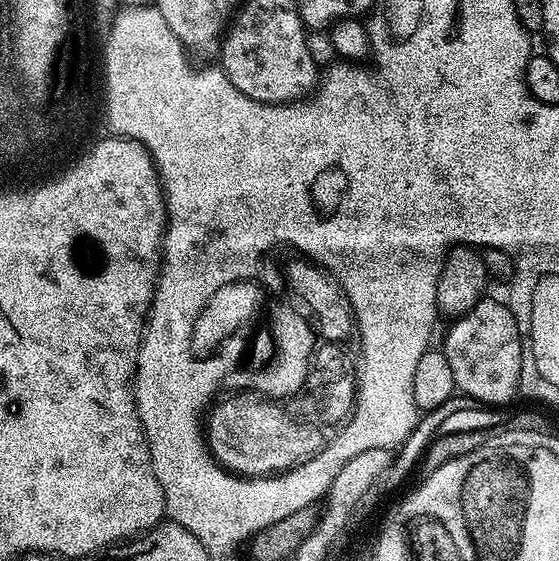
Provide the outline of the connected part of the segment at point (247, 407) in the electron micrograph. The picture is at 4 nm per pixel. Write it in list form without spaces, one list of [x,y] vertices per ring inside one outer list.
[[[253,395],[228,398],[209,411],[206,443],[209,452],[225,471],[245,478],[273,475],[294,468],[320,452],[324,437],[317,425],[297,418],[288,410],[287,413],[275,401]]]

